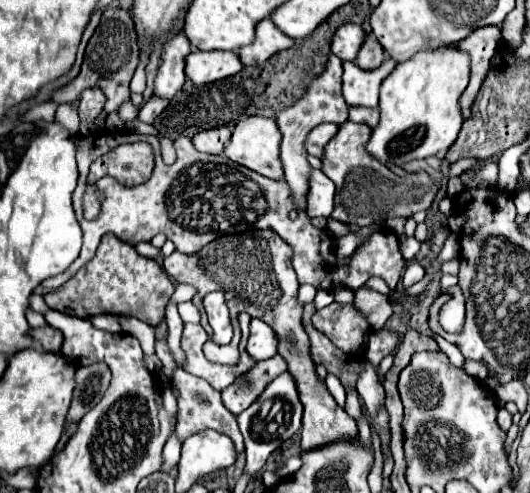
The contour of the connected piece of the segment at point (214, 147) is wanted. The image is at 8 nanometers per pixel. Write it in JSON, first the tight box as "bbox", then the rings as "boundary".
{"bbox":[192,127,230,153],"boundary":[[[216,127],[216,129],[208,129],[208,131],[200,131],[192,137],[192,143],[198,151],[204,153],[222,153],[224,145],[230,139],[230,129],[228,127]]]}

